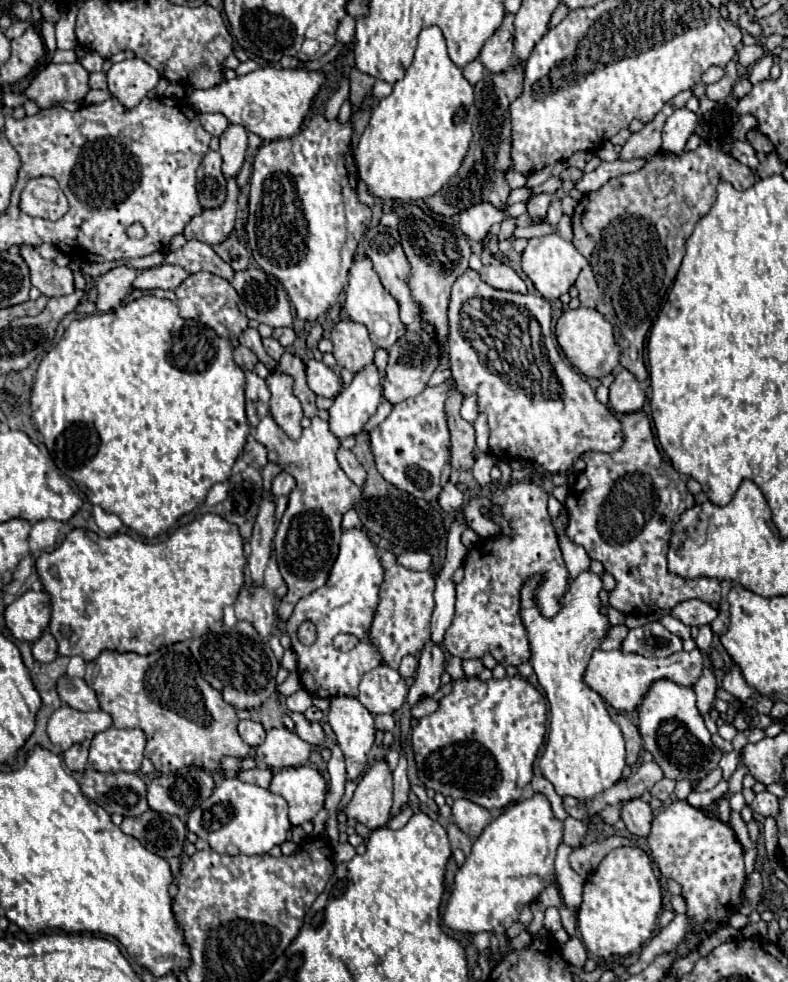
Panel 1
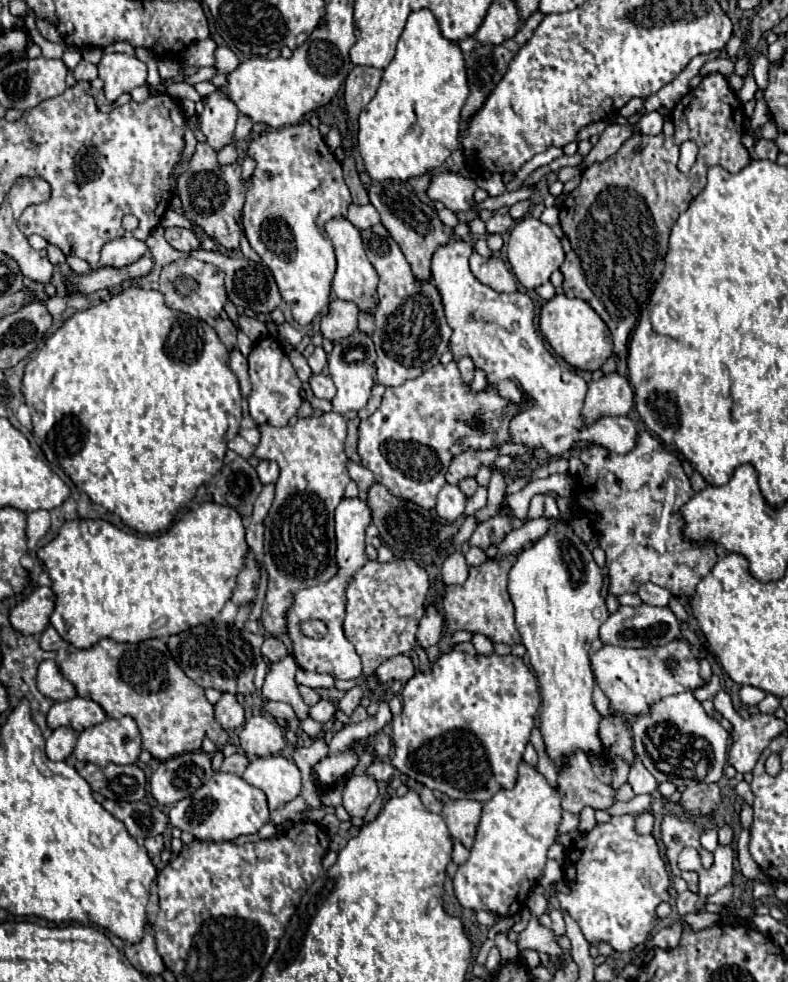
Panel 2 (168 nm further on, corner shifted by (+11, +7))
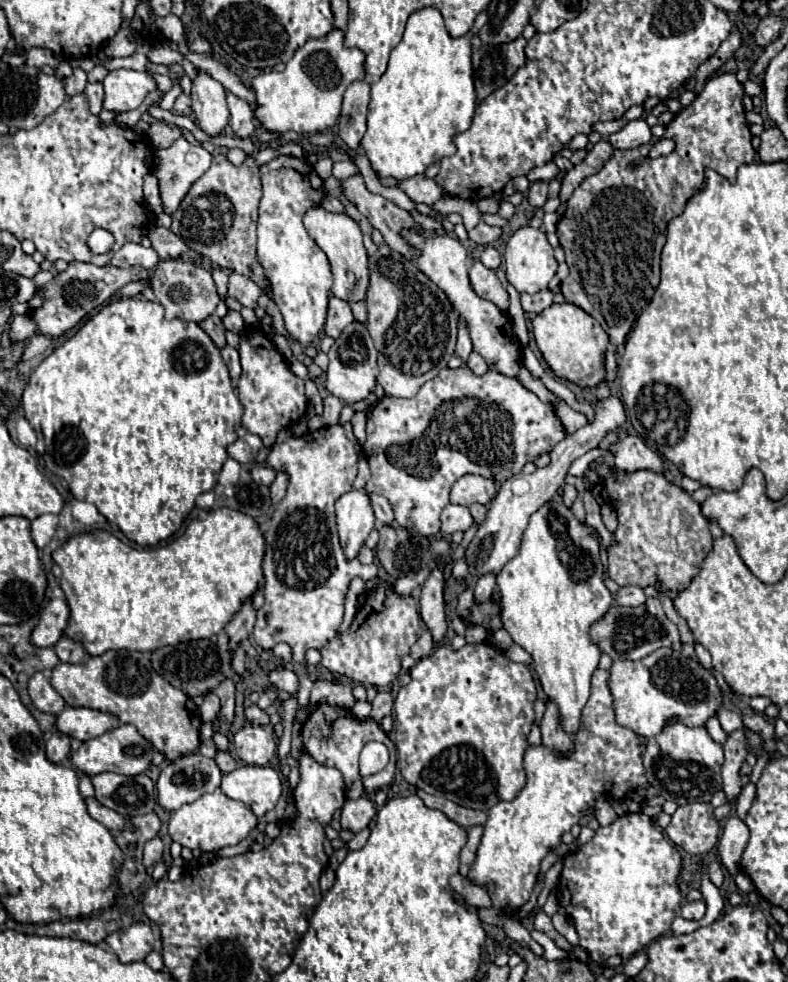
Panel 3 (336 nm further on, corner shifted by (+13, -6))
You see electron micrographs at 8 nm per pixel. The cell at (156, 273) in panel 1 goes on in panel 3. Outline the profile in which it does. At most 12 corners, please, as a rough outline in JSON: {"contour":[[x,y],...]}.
{"contour":[[69,263],[31,313],[59,337],[115,291],[147,281],[143,267]]}

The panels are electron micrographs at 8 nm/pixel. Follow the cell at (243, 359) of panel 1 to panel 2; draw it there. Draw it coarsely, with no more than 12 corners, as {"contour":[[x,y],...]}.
{"contour":[[217,316],[213,328],[227,350],[237,344],[237,328],[229,318]]}

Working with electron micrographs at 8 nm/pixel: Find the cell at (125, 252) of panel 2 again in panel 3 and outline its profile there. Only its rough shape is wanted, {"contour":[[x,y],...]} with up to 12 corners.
{"contour":[[125,243],[111,259],[111,265],[129,269],[155,267],[155,249],[139,243]]}

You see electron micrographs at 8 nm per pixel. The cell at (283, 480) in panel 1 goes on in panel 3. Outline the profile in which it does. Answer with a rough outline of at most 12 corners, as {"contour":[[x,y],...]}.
{"contour":[[253,465],[255,483],[269,487],[277,473],[265,465]]}

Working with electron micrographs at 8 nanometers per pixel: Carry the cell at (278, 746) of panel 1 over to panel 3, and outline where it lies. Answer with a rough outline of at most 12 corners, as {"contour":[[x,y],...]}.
{"contour":[[259,725],[233,737],[235,753],[249,765],[269,765],[275,735]]}

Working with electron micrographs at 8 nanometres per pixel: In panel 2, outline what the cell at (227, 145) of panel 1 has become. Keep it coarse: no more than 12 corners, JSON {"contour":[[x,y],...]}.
{"contour":[[221,88],[205,96],[201,132],[215,150],[233,140],[239,110]]}

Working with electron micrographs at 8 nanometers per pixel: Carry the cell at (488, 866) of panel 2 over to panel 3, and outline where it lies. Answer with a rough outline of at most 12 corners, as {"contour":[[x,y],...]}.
{"contour":[[597,669],[575,753],[529,747],[469,883],[515,915],[595,795],[647,787]]}

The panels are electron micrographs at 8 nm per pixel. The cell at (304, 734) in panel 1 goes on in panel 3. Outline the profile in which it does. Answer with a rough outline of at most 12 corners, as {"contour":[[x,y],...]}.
{"contour":[[257,705],[245,709],[251,725],[271,725],[269,715]]}

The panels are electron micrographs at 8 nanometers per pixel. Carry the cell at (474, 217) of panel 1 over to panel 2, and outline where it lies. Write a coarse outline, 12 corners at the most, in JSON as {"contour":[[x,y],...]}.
{"contour":[[427,172],[427,196],[453,212],[475,206],[475,180]]}

